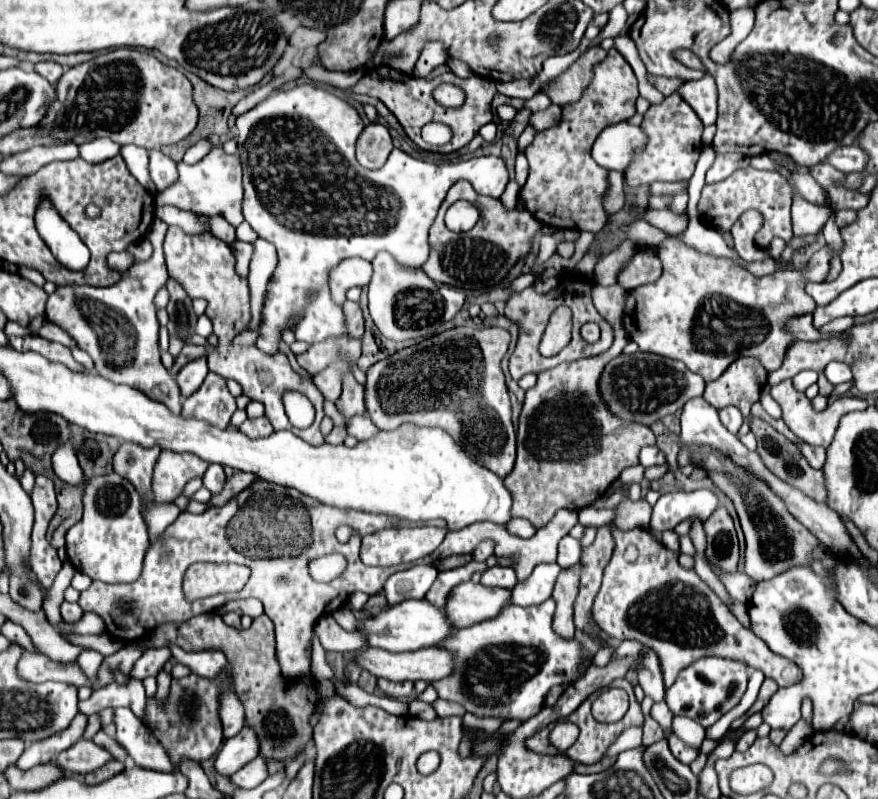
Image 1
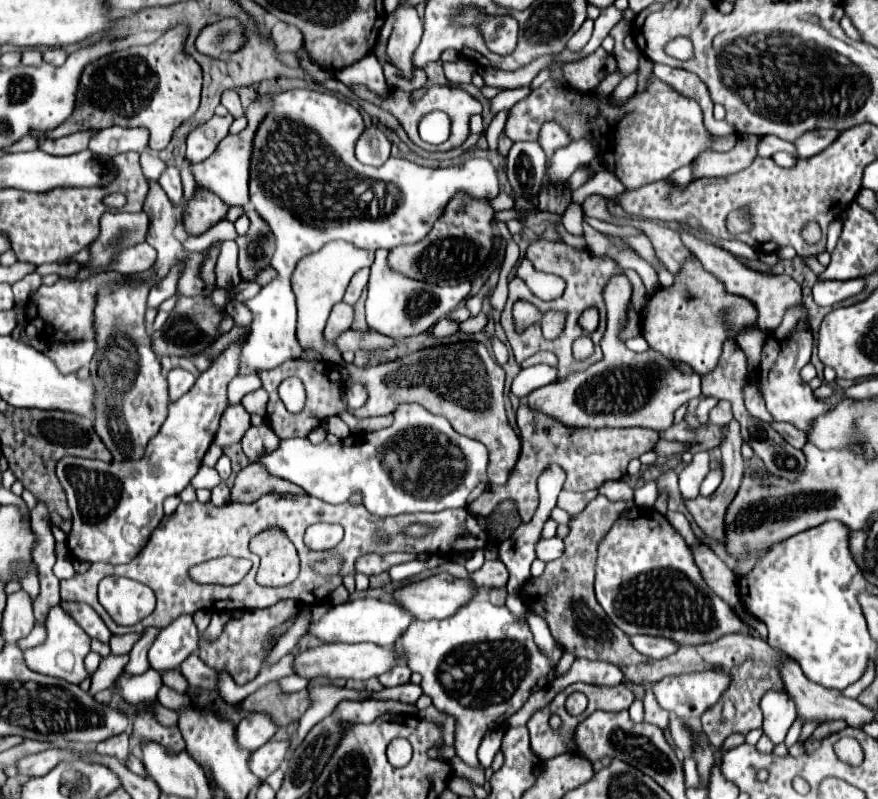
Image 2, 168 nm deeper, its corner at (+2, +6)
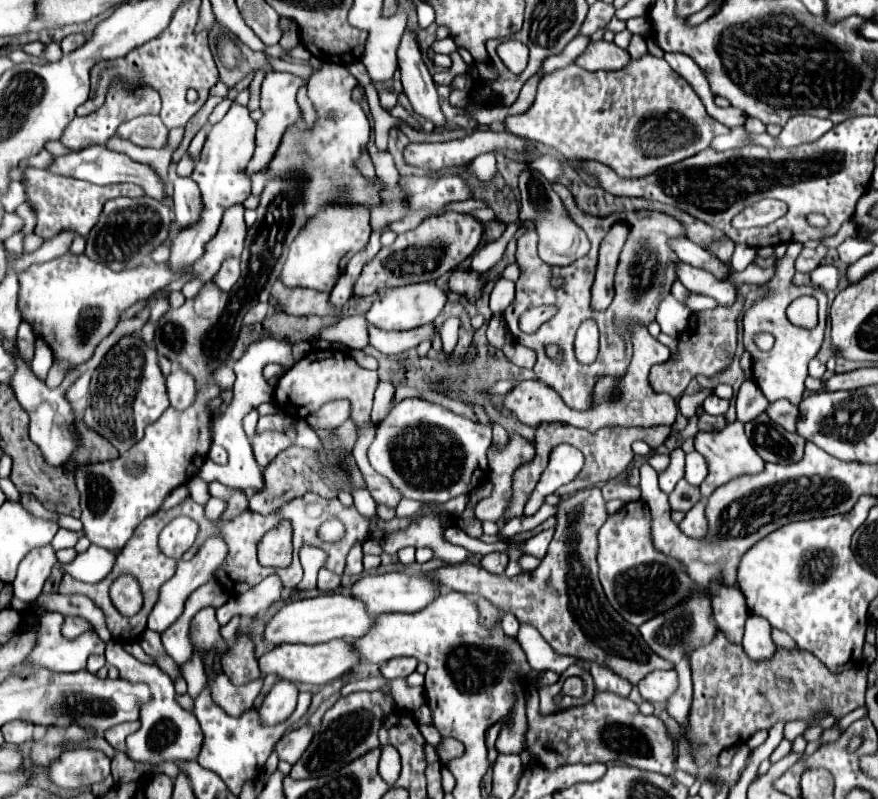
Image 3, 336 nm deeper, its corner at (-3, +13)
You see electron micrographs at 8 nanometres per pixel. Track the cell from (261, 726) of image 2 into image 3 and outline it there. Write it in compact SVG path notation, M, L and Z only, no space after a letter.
M276 681L264 703L260 705L258 713L266 725L276 725L284 721L286 717L292 715L296 709L296 699L298 699L298 687L288 681Z

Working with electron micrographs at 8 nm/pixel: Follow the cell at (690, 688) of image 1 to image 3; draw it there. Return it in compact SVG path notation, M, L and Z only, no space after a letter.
M674 669L652 671L646 677L642 677L638 683L638 691L640 691L642 699L646 699L650 703L668 701L668 697L676 691L676 687L678 687L678 677L676 677Z

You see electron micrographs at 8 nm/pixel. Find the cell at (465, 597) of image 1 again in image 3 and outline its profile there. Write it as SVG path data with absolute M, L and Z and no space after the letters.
M384 573L384 575L366 575L358 579L350 587L352 597L360 597L368 605L368 613L382 615L382 613L414 613L424 609L432 599L438 597L440 585L424 575L404 575L404 573Z

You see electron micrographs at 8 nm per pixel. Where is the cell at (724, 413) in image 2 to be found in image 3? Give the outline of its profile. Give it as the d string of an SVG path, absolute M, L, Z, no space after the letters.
M714 393L704 399L704 411L710 415L724 415L728 411L728 401L716 397Z

